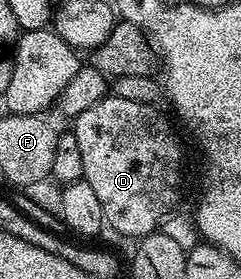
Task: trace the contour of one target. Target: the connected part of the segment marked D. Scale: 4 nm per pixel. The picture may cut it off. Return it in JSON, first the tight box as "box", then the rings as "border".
{"box":[72,95,182,239],"border":[[[107,95],[100,103],[88,107],[88,111],[80,111],[80,115],[72,121],[72,131],[84,158],[82,175],[96,191],[107,226],[133,239],[141,239],[161,226],[175,208],[178,188],[182,185],[182,145],[173,127],[166,122],[165,115],[158,111],[153,105],[132,103],[129,99]]]}

